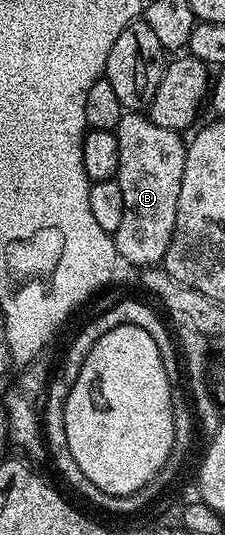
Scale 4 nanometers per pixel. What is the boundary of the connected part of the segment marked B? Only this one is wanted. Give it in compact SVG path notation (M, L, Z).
M146 113L123 114L116 134L120 145L116 181L120 185L120 194L124 196L124 217L120 221L120 229L112 233L114 248L123 264L131 263L137 269L156 267L165 260L172 233L176 229L176 205L180 201L180 181L184 181L188 143L179 132L156 125L156 121L152 121Z

